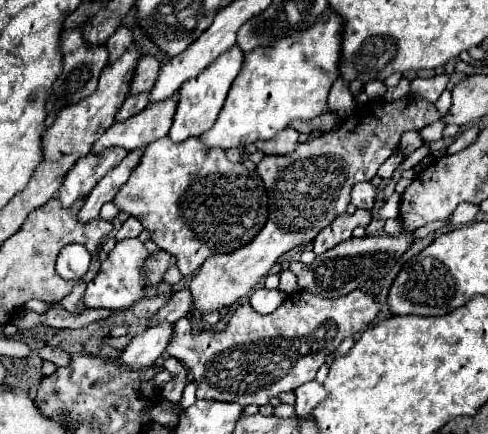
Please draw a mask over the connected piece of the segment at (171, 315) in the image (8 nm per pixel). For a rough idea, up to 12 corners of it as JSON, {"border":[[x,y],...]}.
{"border":[[178,290],[148,320],[158,322],[176,322],[190,310],[190,292]]}

